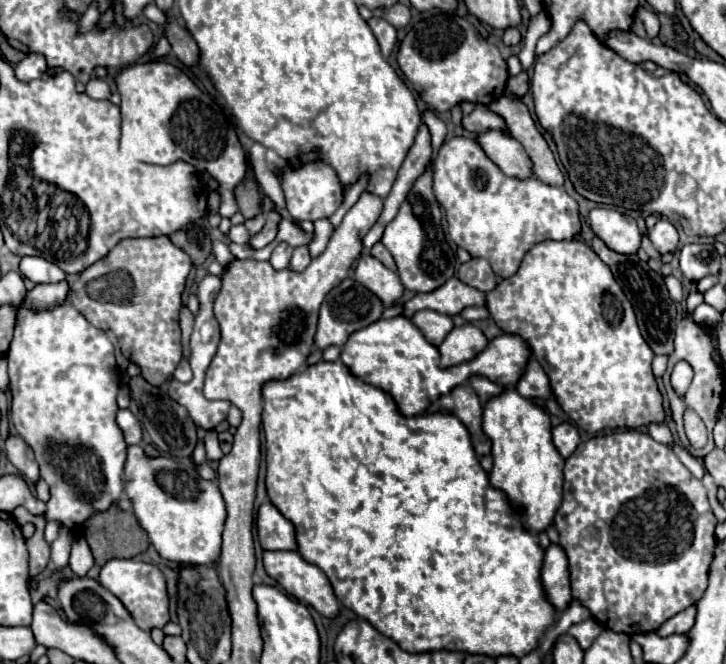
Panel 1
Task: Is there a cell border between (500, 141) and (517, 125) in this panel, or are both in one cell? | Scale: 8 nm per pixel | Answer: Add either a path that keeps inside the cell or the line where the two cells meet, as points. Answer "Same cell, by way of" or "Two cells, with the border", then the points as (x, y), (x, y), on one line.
Two cells, with the border (506, 130), (512, 138), (520, 142), (524, 147), (525, 153), (530, 157), (533, 177)

